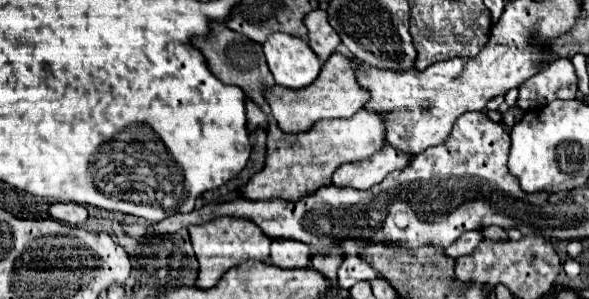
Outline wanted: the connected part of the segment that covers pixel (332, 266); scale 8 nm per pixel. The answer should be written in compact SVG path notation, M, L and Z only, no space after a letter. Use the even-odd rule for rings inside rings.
M312 256L310 259L310 268L316 268L322 272L328 280L334 280L334 272L338 270L338 264L342 262L342 256Z

